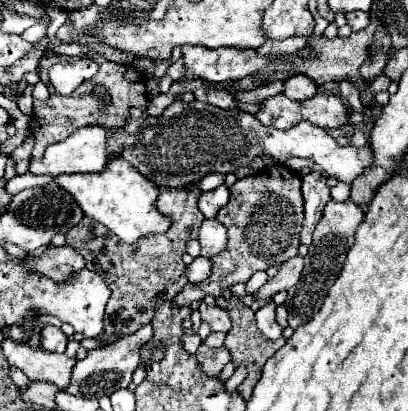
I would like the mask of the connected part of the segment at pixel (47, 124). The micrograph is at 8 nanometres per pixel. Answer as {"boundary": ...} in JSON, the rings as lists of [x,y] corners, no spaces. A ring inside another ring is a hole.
{"boundary":[[[48,52],[48,54],[44,54],[44,58],[40,60],[38,74],[40,74],[40,80],[50,88],[50,98],[44,100],[44,102],[34,100],[34,114],[32,114],[32,120],[30,120],[30,132],[36,138],[36,144],[34,144],[34,150],[32,150],[34,158],[40,158],[40,154],[44,154],[46,146],[66,140],[72,132],[76,132],[82,126],[118,128],[126,122],[130,106],[136,106],[136,108],[146,106],[146,102],[148,102],[148,98],[144,98],[146,82],[142,80],[142,76],[128,64],[108,62],[104,58],[98,58],[98,74],[94,78],[84,82],[70,96],[60,96],[48,80],[48,68],[54,63],[60,62],[62,57],[53,52]]]}

